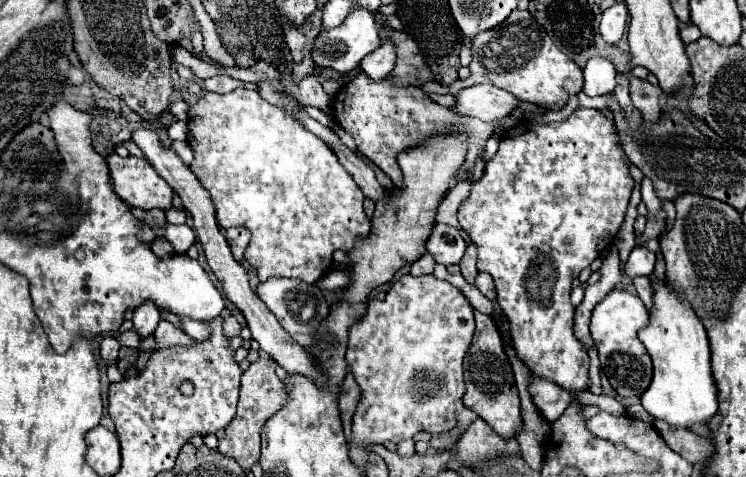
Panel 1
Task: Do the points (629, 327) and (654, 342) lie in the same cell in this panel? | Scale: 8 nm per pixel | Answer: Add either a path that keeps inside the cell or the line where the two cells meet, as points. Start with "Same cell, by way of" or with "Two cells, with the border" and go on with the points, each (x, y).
Two cells, with the border (640, 397), (649, 388), (653, 378), (651, 356), (647, 353), (647, 349), (645, 349), (638, 336), (639, 331), (642, 331), (649, 324), (650, 312)

